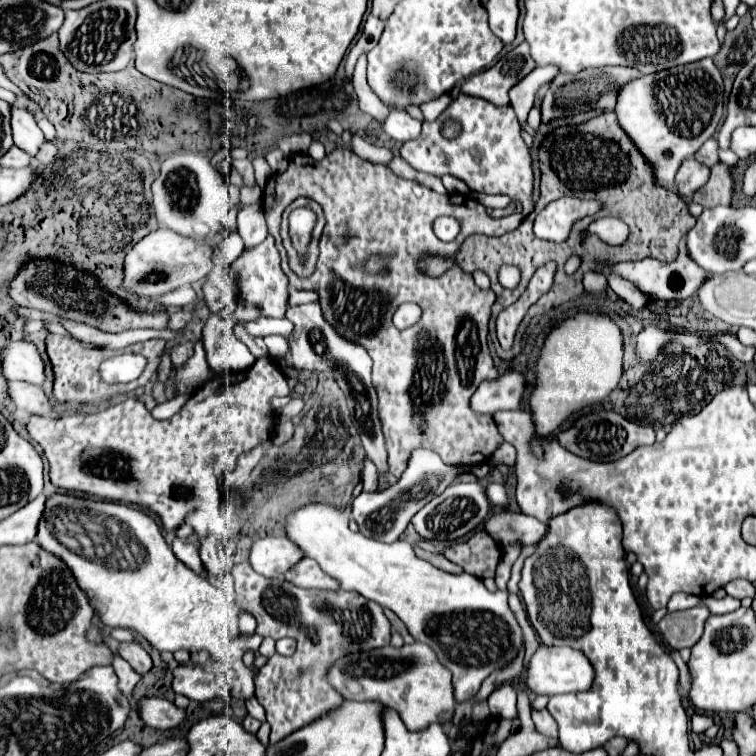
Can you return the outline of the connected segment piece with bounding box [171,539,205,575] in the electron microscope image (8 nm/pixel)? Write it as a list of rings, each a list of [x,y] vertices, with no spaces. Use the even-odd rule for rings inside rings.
[[[175,539],[175,543],[171,545],[173,551],[175,551],[175,557],[179,561],[183,561],[187,567],[191,567],[195,573],[199,575],[205,575],[205,569],[203,569],[203,563],[199,559],[199,553],[197,553],[197,547],[193,543],[183,543],[181,539]]]

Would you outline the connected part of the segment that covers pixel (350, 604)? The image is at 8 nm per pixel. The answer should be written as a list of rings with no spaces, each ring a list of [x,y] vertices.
[[[251,563],[235,565],[231,575],[235,581],[237,605],[257,619],[255,633],[271,639],[293,637],[297,641],[297,653],[293,653],[293,657],[275,655],[255,675],[255,697],[265,707],[271,725],[271,743],[275,745],[343,701],[335,687],[327,683],[327,667],[343,655],[389,645],[391,623],[375,601],[357,593],[347,593],[343,589],[301,589],[283,577],[267,579],[255,573]]]

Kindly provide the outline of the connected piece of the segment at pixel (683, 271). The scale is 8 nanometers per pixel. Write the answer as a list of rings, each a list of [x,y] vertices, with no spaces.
[[[685,243],[679,245],[679,257],[673,263],[669,263],[669,265],[662,265],[660,261],[648,257],[641,261],[617,263],[615,265],[615,273],[623,275],[627,281],[631,281],[647,297],[651,297],[651,299],[665,299],[665,301],[685,301],[685,299],[693,297],[695,291],[699,289],[699,285],[709,275],[707,271],[703,271],[699,265],[695,265],[691,261],[691,257],[687,255]]]

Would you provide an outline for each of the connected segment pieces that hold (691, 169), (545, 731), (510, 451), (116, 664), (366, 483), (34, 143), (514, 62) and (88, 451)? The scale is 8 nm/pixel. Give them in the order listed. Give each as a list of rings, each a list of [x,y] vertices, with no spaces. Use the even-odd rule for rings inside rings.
[[[695,157],[691,159],[685,159],[677,171],[677,177],[675,177],[675,183],[677,183],[677,193],[687,201],[691,203],[691,195],[703,187],[703,183],[707,183],[707,175],[709,175],[709,169],[703,167]]]
[[[531,707],[531,715],[533,715],[533,723],[535,723],[535,727],[541,735],[557,737],[557,723],[555,723],[555,719],[551,717],[551,713],[547,709]]]
[[[503,443],[501,447],[495,449],[495,453],[491,455],[489,461],[497,463],[497,465],[515,465],[515,449],[509,443]]]
[[[119,655],[113,657],[113,669],[115,669],[117,677],[119,677],[119,689],[121,689],[121,693],[123,693],[125,697],[131,697],[133,691],[135,691],[135,687],[137,687],[139,681],[141,681],[141,675],[135,673],[135,671],[131,669],[131,665],[125,663],[125,659],[119,657]]]
[[[365,457],[365,465],[363,465],[363,489],[365,491],[375,491],[379,487],[379,477],[377,477],[377,467],[375,463]]]
[[[15,107],[11,109],[11,127],[13,127],[13,143],[31,157],[35,157],[41,145],[47,143],[33,115],[25,109],[15,109]]]
[[[523,41],[519,47],[501,57],[493,67],[471,75],[461,85],[461,91],[473,97],[487,99],[495,105],[509,105],[509,89],[515,87],[533,69],[535,61],[529,55],[529,43]]]
[[[261,357],[245,373],[245,377],[233,385],[225,387],[223,379],[211,377],[209,385],[203,383],[203,387],[193,393],[187,405],[165,421],[155,419],[139,399],[125,399],[91,415],[75,413],[61,419],[31,415],[27,421],[27,431],[45,451],[53,485],[67,491],[91,493],[107,501],[137,503],[155,511],[163,521],[163,529],[173,533],[185,523],[187,513],[197,511],[197,507],[219,507],[223,501],[223,491],[219,487],[221,477],[229,471],[235,471],[239,455],[271,441],[271,429],[275,429],[275,411],[271,407],[271,399],[285,397],[289,393],[291,389],[287,385],[287,377],[279,371],[275,361]]]

